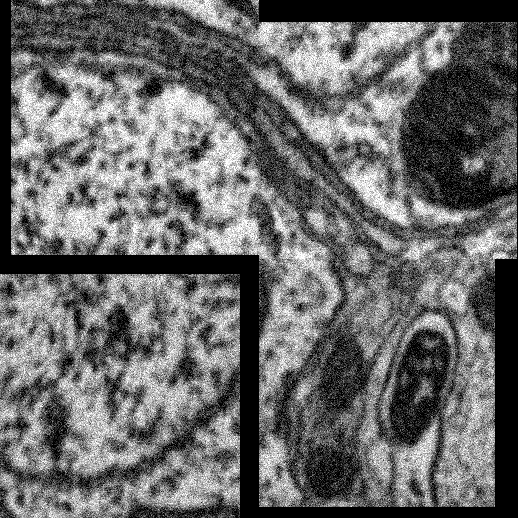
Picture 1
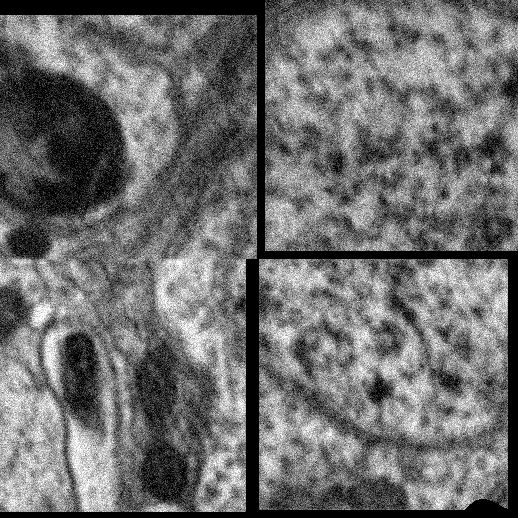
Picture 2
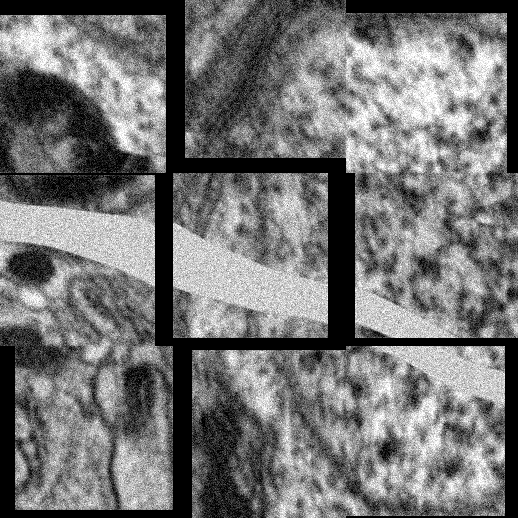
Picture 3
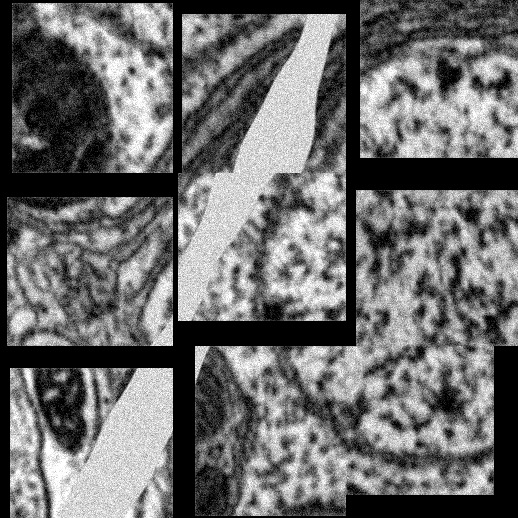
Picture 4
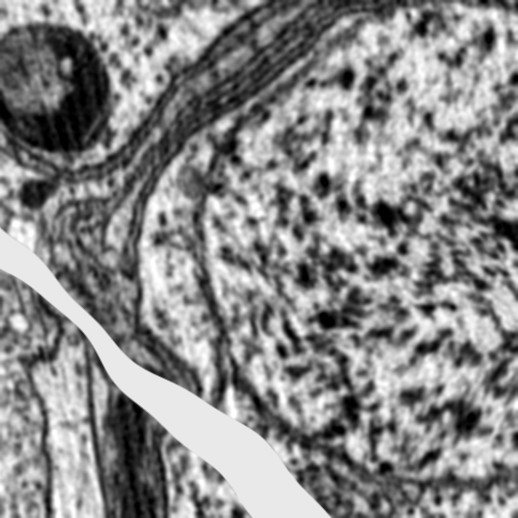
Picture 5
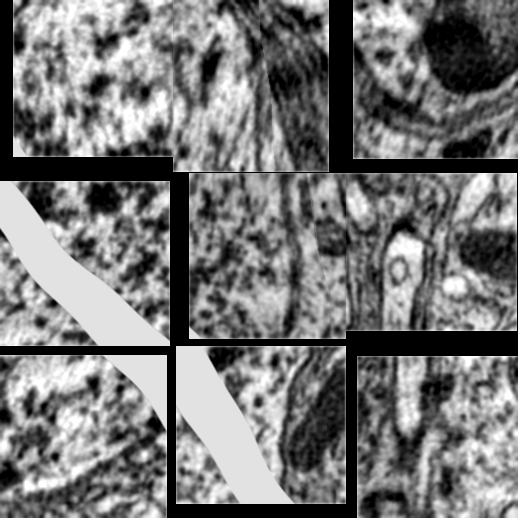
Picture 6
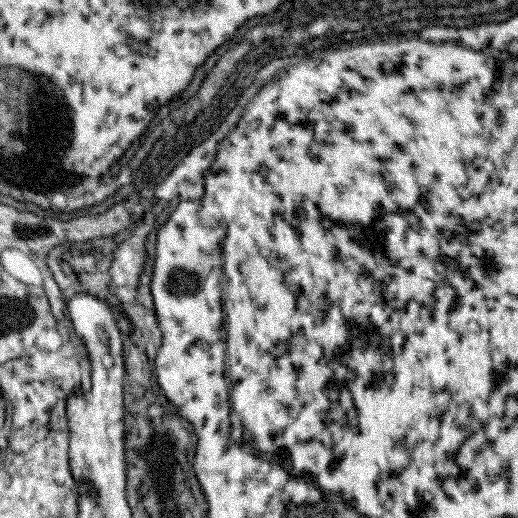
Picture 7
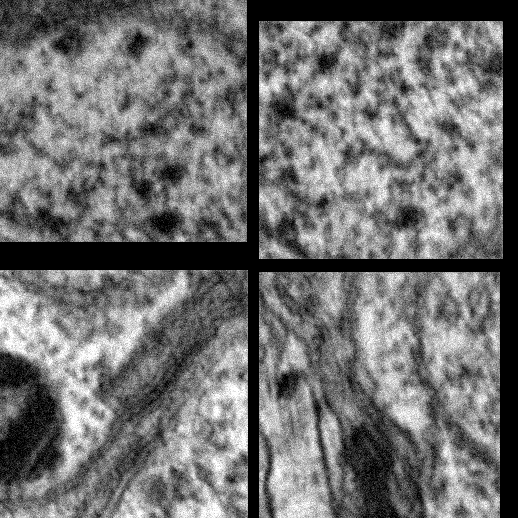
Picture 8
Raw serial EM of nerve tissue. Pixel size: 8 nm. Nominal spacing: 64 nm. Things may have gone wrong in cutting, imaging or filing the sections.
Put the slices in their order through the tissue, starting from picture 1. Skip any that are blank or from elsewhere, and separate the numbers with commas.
1, 4, 2, 3, 8, 5, 7, 6

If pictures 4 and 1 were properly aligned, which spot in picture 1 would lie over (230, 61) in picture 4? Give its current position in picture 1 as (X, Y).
(281, 85)

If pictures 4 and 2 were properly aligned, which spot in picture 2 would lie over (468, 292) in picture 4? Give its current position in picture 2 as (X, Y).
(422, 218)

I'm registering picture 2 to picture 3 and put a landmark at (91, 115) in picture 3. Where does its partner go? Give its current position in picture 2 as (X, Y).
(98, 113)

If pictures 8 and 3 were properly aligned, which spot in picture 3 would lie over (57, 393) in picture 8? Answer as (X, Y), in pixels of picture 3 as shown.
(96, 110)

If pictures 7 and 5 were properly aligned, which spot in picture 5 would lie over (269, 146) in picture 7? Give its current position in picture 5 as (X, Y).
(314, 116)

